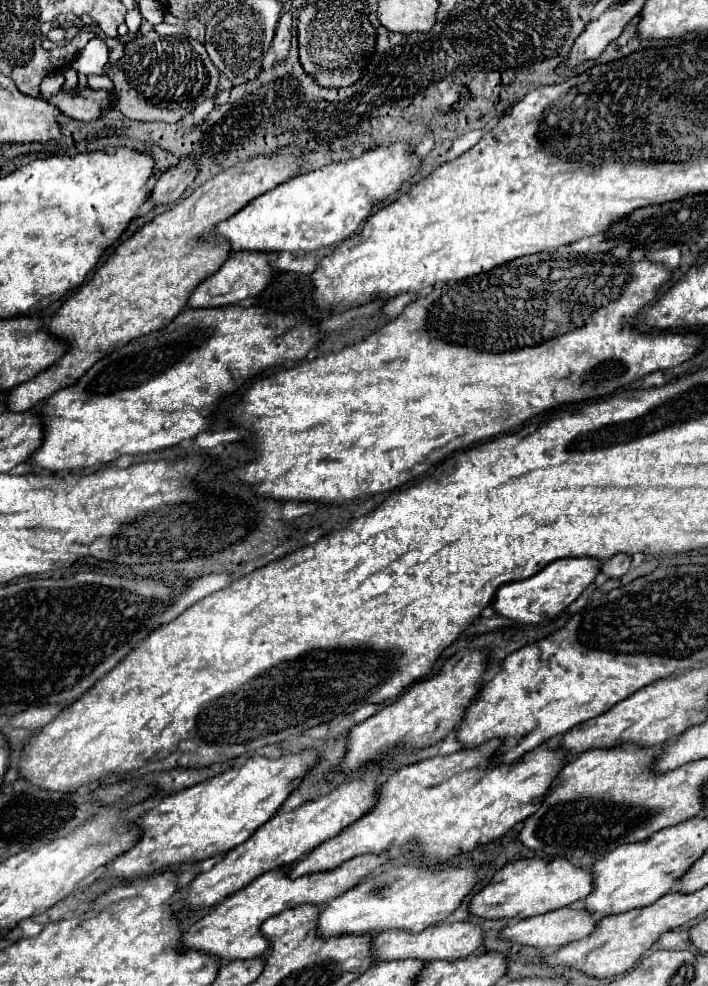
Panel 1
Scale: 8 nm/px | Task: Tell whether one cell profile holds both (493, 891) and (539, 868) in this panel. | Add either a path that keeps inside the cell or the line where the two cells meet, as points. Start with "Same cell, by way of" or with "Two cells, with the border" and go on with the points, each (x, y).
Same cell, by way of (527, 877)

